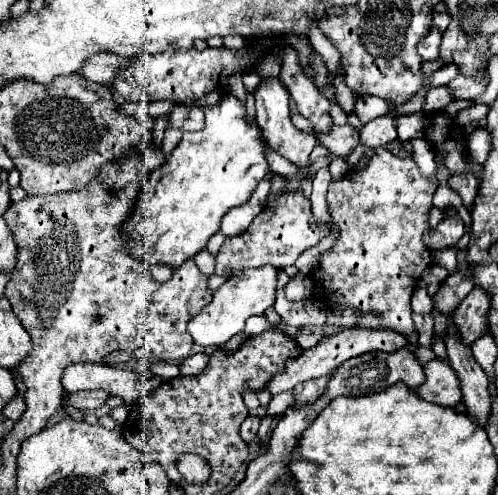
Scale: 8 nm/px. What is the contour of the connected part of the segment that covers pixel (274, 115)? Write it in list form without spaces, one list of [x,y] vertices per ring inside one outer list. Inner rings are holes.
[[[264,78],[260,88],[256,90],[256,124],[262,132],[262,138],[266,140],[266,144],[278,152],[280,156],[284,156],[286,160],[290,160],[292,164],[296,164],[300,170],[310,166],[310,152],[316,146],[316,138],[310,132],[298,130],[288,116],[288,102],[290,102],[290,94],[288,90],[280,84],[278,78]]]

